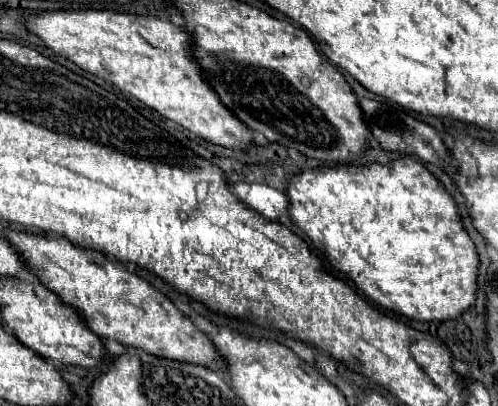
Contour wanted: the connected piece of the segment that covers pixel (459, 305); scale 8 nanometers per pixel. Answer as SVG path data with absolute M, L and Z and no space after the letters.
M399 158L365 168L305 170L289 180L285 194L291 202L291 220L337 270L353 278L357 288L383 308L419 322L447 322L457 320L475 306L479 276L475 242L463 226L457 200L415 158Z

